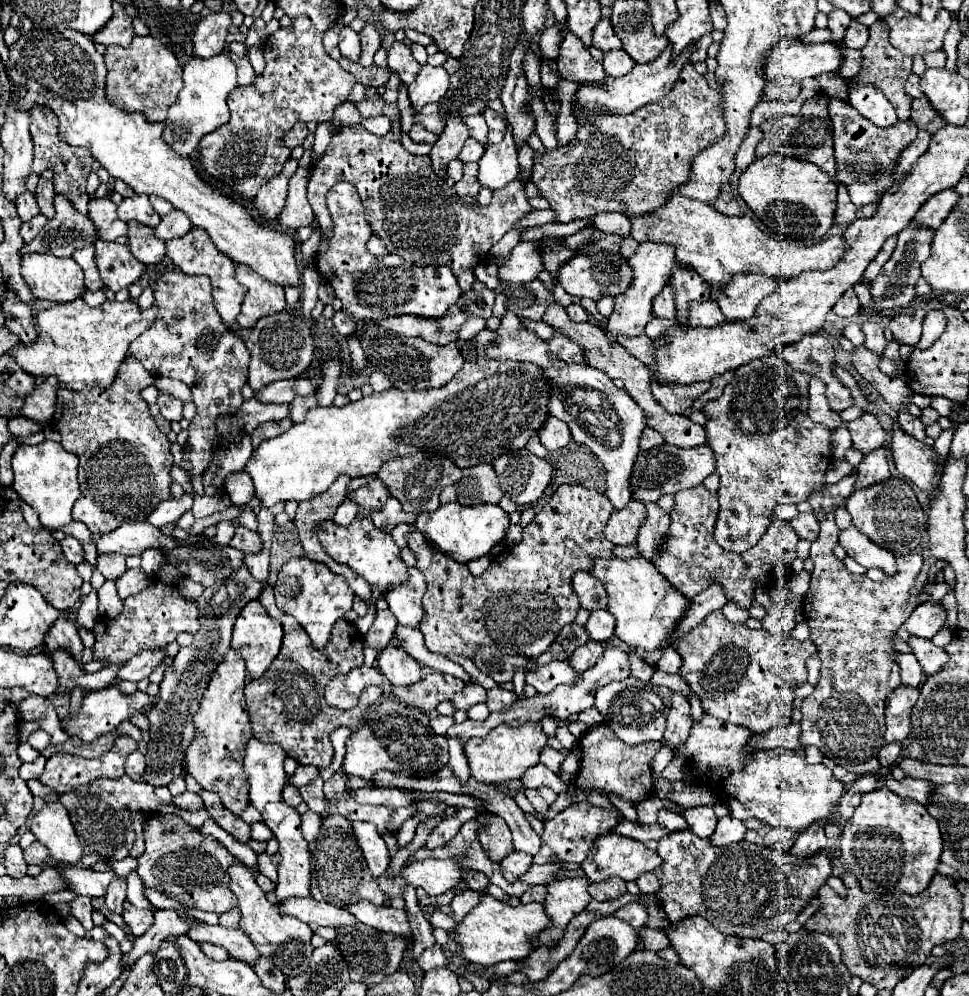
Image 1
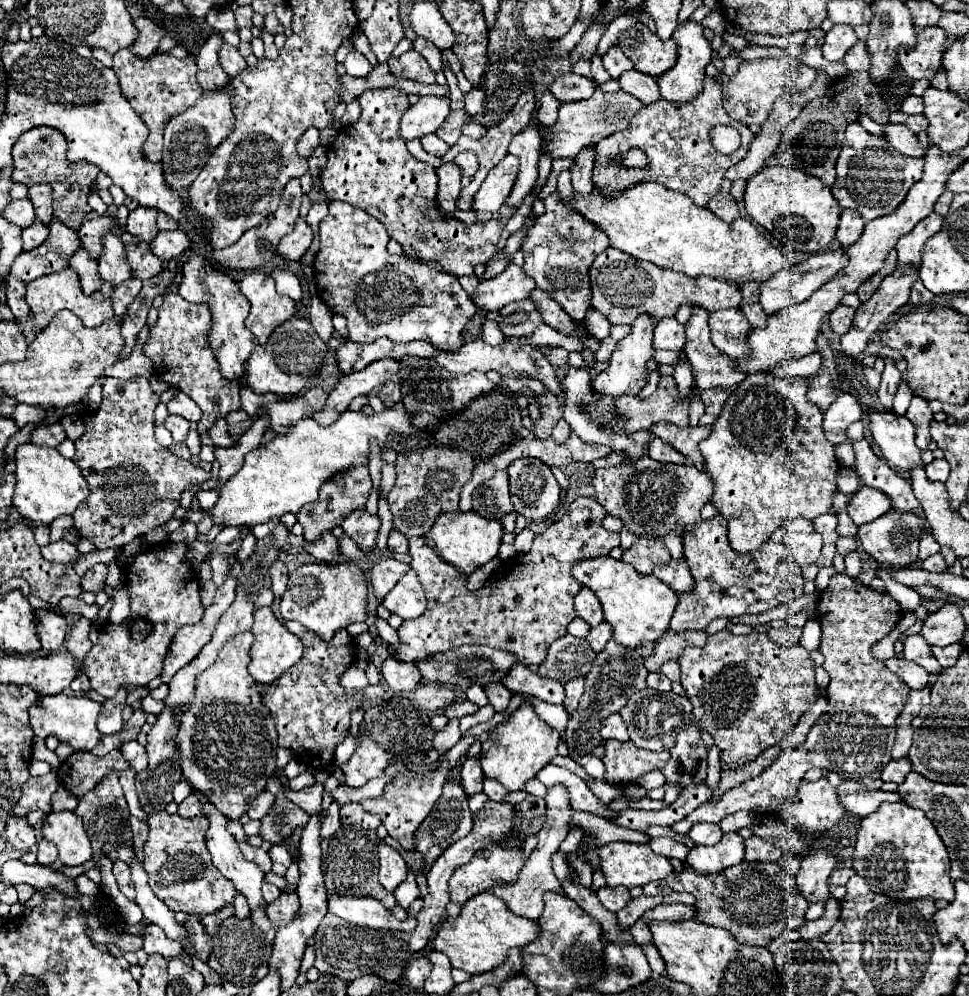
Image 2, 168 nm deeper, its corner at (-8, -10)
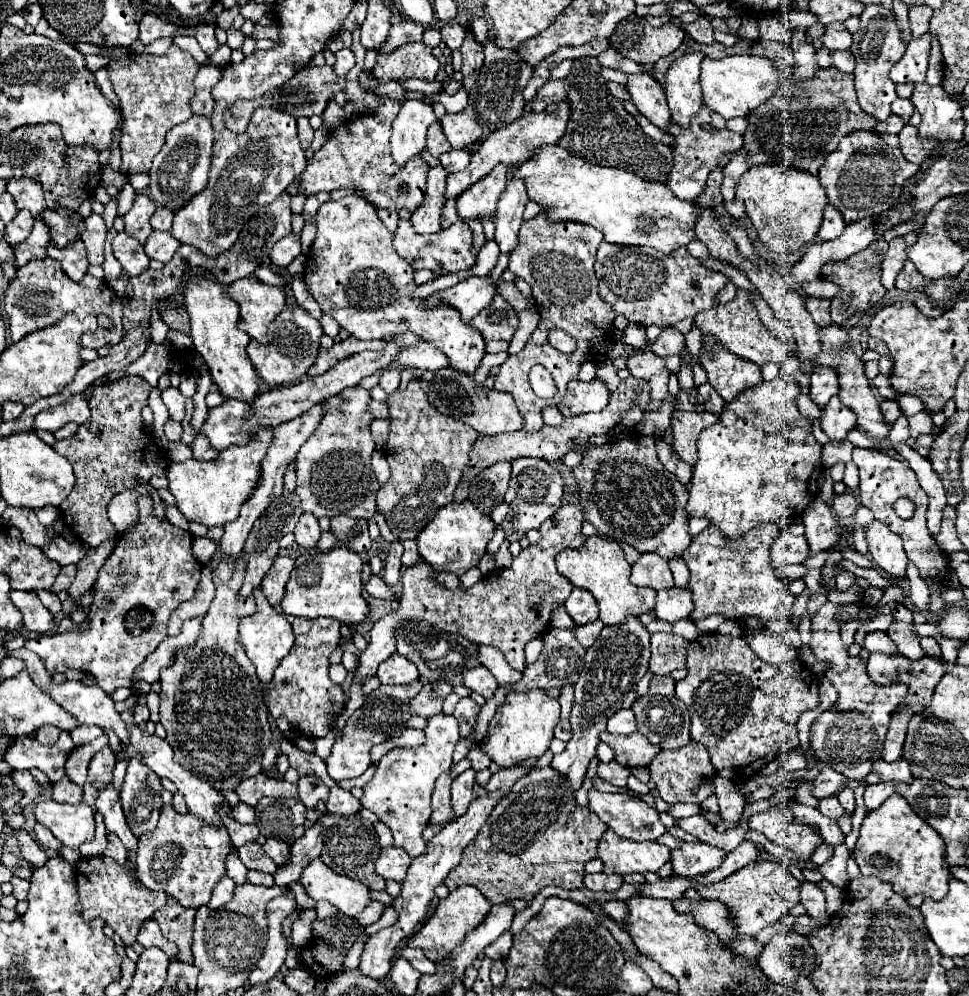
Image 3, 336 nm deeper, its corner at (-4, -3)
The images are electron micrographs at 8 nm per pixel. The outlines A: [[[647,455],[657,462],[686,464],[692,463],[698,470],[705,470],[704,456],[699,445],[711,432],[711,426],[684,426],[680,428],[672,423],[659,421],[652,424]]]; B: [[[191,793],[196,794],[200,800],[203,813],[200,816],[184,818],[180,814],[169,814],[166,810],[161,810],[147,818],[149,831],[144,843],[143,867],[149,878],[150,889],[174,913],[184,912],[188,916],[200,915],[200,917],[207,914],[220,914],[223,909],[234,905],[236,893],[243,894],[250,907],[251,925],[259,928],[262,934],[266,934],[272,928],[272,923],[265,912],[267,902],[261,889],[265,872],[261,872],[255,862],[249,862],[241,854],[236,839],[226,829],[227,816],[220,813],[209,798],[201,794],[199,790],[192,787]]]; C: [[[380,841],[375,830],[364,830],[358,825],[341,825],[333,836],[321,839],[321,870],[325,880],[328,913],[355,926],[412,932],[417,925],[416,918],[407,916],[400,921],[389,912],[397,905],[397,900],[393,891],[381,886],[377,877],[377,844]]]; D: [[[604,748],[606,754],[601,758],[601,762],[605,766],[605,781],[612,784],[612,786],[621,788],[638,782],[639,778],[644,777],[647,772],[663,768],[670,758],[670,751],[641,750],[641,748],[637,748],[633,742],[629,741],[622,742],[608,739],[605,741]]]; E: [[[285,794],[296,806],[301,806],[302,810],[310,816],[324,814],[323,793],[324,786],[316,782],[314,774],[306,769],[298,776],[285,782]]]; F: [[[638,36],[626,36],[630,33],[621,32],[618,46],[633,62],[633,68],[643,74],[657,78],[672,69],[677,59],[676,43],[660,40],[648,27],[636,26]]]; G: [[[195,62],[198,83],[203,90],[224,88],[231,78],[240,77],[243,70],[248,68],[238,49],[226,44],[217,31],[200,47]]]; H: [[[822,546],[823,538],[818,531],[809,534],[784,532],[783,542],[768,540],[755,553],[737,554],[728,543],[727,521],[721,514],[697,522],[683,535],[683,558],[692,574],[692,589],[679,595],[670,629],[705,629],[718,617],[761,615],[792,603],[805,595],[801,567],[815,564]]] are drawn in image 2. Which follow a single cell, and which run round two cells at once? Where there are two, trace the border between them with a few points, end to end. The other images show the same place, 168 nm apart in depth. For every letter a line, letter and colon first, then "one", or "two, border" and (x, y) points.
A: two, border (652, 436), (657, 436), (667, 441), (688, 462)
B: two, border (203, 812), (203, 815), (208, 820), (204, 840), (211, 862), (237, 892)
C: two, border (327, 897), (337, 894), (349, 897), (373, 897), (388, 911)
D: one
E: two, border (315, 783), (304, 789), (293, 790), (286, 788)
F: one
G: two, border (225, 43), (220, 47), (218, 61), (230, 78)
H: two, border (782, 543), (789, 549), (789, 552), (800, 567)

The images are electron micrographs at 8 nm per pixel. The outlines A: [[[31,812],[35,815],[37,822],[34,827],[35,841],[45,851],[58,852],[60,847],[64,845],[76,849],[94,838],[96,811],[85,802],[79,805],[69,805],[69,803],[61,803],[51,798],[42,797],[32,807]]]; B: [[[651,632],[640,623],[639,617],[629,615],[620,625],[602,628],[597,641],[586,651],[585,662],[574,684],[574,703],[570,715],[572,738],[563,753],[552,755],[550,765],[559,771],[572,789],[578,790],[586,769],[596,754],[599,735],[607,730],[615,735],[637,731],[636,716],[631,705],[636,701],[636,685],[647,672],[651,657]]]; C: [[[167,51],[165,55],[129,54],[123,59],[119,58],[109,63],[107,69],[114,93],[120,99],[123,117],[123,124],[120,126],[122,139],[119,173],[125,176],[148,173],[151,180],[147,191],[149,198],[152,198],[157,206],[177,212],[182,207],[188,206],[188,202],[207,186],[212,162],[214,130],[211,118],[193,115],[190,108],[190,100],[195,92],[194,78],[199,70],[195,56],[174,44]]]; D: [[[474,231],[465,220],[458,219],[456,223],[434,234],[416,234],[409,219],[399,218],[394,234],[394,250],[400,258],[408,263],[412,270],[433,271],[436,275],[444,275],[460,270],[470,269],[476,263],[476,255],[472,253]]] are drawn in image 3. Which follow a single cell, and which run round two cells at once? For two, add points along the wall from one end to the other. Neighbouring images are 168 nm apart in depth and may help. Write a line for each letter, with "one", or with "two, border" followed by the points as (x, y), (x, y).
A: two, border (37, 823), (43, 824), (63, 845)
B: two, border (630, 708), (620, 708), (606, 722), (607, 729)
C: two, border (192, 113), (166, 134), (166, 140), (151, 160), (151, 167), (148, 172)
D: one

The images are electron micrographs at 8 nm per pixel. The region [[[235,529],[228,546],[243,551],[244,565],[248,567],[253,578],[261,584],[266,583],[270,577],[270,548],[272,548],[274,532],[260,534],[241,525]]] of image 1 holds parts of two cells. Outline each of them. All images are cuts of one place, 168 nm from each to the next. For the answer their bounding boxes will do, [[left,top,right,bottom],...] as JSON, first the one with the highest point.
[[228,525,263,553],[243,532,274,584]]

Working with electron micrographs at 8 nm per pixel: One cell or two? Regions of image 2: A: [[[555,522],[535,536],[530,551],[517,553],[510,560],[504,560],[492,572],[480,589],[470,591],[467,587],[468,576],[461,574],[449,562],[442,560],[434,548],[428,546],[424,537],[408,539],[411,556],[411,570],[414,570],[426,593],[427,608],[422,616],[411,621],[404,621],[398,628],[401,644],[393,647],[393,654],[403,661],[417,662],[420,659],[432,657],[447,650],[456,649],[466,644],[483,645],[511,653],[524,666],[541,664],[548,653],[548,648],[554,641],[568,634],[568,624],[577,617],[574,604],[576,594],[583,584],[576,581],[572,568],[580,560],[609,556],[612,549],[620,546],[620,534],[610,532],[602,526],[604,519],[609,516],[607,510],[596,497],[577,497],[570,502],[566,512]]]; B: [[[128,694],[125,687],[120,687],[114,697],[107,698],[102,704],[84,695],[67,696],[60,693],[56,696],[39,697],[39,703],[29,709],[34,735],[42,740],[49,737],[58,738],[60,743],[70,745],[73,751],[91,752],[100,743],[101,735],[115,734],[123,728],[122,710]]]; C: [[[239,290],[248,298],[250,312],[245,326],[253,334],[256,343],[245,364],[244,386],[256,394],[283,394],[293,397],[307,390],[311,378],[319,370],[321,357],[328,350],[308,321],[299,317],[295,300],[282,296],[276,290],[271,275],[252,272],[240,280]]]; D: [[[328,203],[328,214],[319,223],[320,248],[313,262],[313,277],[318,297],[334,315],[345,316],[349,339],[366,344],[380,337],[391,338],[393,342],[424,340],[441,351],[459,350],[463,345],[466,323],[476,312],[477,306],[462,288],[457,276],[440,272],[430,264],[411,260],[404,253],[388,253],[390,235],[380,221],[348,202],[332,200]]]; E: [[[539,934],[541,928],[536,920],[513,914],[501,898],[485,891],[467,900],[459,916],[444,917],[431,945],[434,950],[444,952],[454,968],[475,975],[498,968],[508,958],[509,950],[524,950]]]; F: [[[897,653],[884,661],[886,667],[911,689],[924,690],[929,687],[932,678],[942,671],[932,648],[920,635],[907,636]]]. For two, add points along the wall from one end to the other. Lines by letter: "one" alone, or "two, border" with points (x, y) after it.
A: one
B: two, border (102, 704), (96, 722), (96, 728), (101, 734)
C: two, border (296, 315), (278, 325), (263, 343), (256, 343)
D: one
E: one
F: two, border (899, 651), (908, 660), (921, 665), (932, 676)

